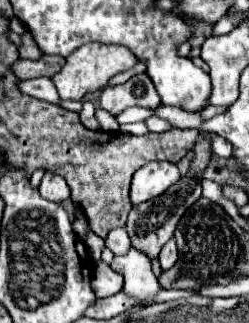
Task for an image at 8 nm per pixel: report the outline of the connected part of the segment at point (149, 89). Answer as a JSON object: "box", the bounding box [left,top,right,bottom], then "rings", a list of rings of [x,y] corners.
{"box":[98,74,160,116],"rings":[[[138,74],[132,76],[126,84],[102,90],[98,96],[98,106],[116,116],[130,106],[142,106],[154,110],[160,106],[160,100],[152,80],[146,74]]]}

